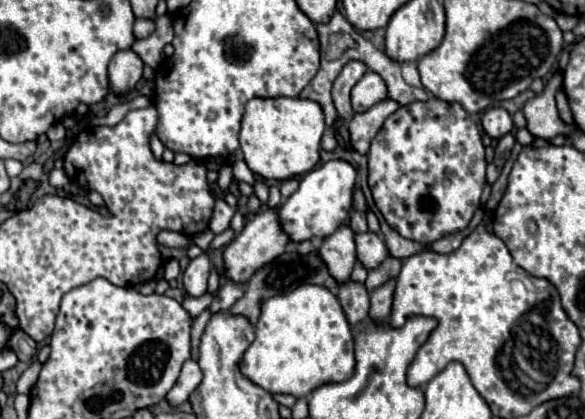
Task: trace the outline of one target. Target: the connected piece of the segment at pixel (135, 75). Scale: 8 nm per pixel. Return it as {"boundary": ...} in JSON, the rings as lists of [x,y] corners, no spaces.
{"boundary":[[[121,50],[109,64],[109,80],[115,94],[125,94],[135,88],[143,76],[143,60],[133,50]]]}

